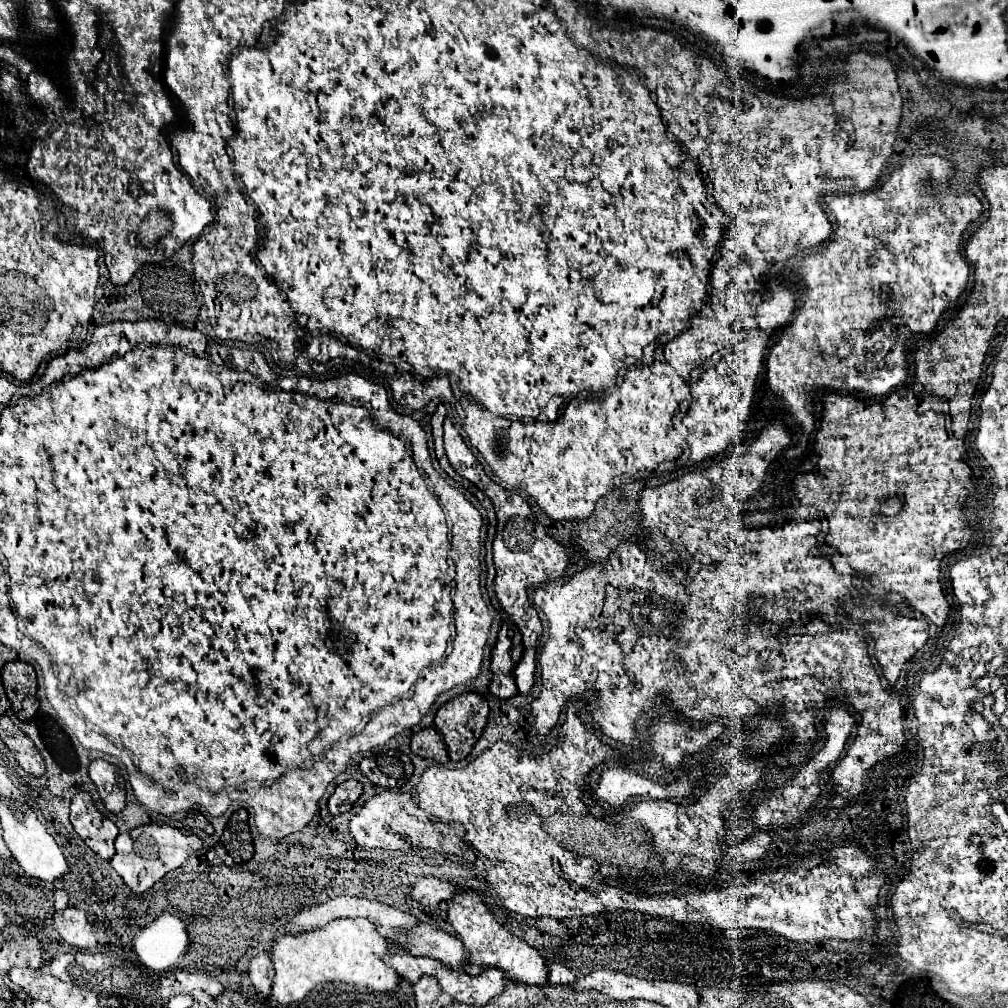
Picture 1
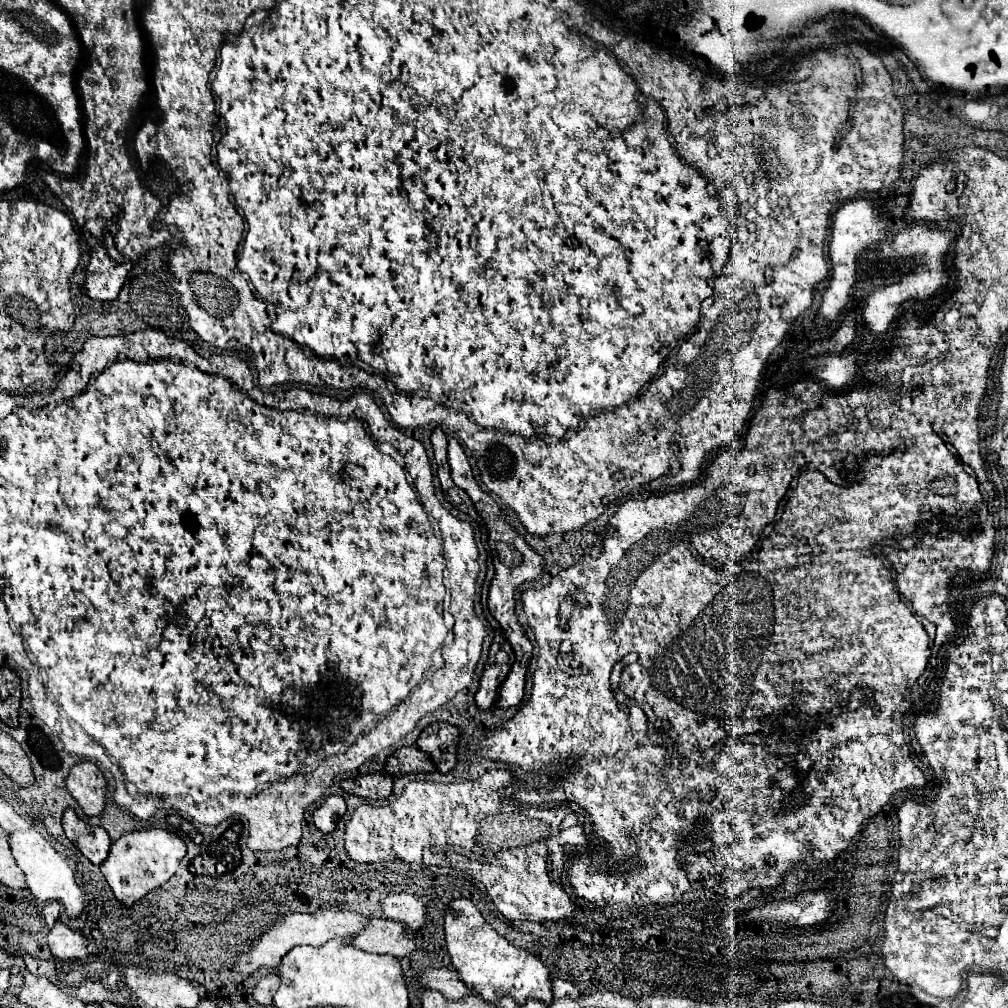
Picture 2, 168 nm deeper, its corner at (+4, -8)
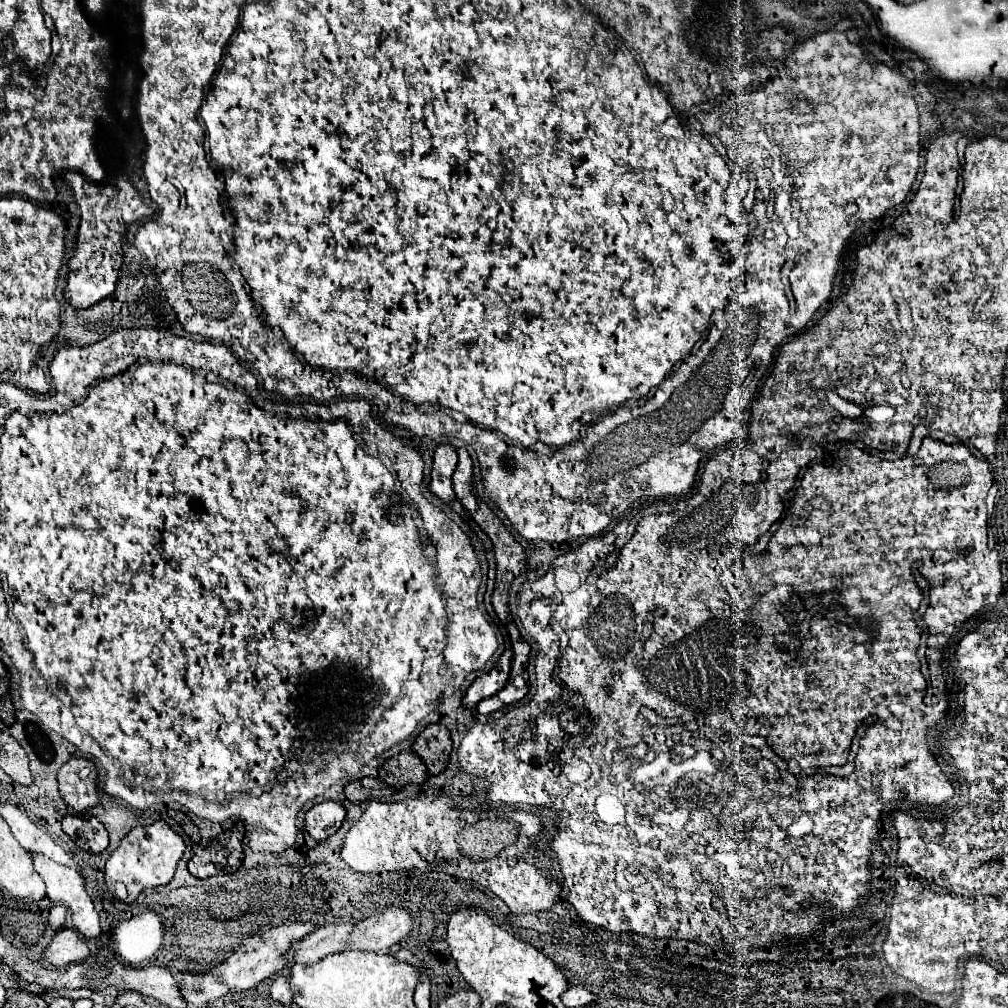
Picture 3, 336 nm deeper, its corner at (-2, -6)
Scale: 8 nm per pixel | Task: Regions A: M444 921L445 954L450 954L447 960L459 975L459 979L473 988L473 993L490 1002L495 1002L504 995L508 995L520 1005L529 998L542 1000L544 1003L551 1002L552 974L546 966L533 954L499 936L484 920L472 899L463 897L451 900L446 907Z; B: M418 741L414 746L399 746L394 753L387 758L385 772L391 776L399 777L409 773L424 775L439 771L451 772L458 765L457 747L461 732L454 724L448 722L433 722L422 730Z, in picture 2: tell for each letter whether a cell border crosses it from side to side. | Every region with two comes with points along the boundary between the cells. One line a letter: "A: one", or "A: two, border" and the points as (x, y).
A: one
B: two, border (414, 745), (417, 745), (429, 757), (437, 770)

